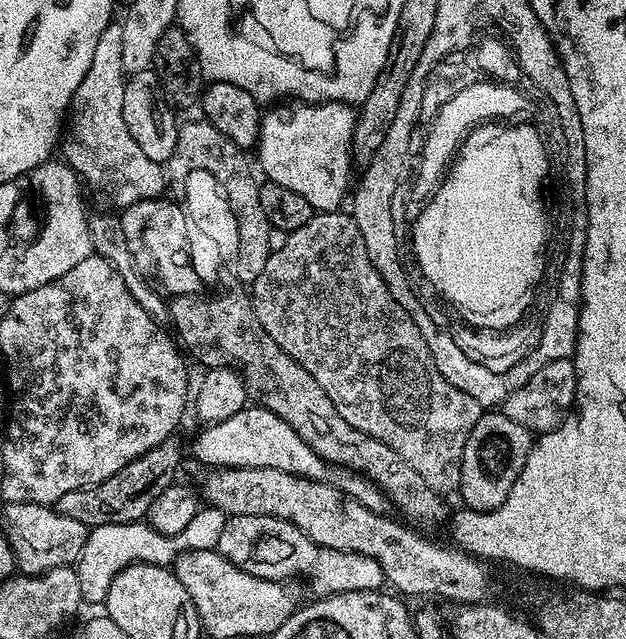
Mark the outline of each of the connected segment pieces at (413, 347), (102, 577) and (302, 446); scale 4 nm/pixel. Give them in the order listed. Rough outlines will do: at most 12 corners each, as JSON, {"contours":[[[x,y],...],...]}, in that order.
{"contours":[[[347,211],[269,251],[252,311],[362,434],[459,489],[482,415]],[[201,507],[182,534],[144,520],[91,529],[74,565],[80,599],[103,605],[132,564],[175,565],[218,546],[228,517]],[[246,406],[192,440],[200,464],[286,470],[390,505],[365,476],[328,464],[278,414]]]}

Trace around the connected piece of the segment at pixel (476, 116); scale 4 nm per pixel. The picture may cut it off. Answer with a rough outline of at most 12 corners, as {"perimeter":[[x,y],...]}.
{"perimeter":[[465,84],[436,112],[420,152],[412,196],[431,199],[446,158],[476,122],[505,129],[512,116],[537,132],[516,88]]}

